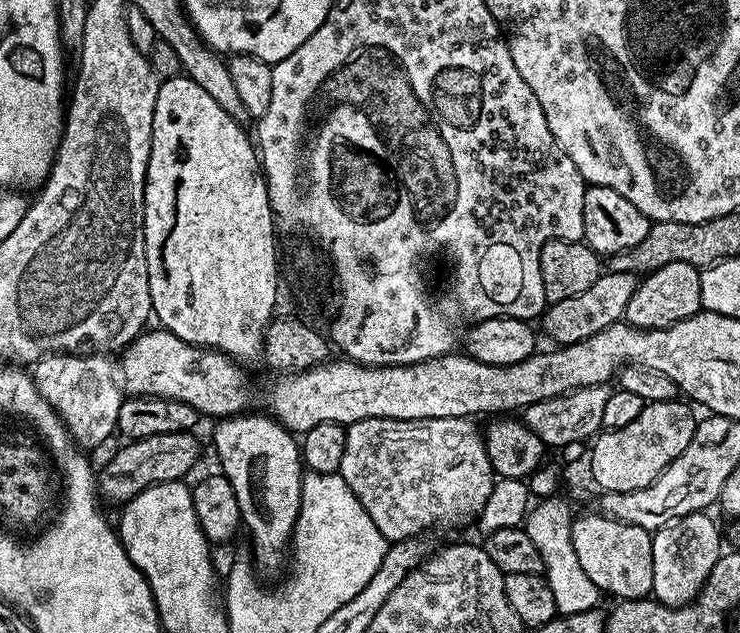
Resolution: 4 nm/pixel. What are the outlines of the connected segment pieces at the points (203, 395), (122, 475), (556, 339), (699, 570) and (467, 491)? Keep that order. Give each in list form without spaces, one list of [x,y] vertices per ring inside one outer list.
[[[145,330],[123,349],[122,383],[128,396],[157,396],[186,402],[201,417],[227,418],[245,411],[251,398],[248,376],[225,352],[196,348],[166,330]]]
[[[195,431],[191,432],[175,432],[174,434],[153,434],[151,438],[142,438],[141,440],[130,440],[127,441],[123,446],[125,448],[120,448],[116,453],[112,456],[112,461],[109,462],[108,465],[105,466],[104,469],[99,469],[98,472],[98,492],[101,497],[105,501],[113,500],[117,506],[123,505],[125,502],[133,500],[135,496],[138,494],[142,494],[142,490],[146,490],[150,486],[154,486],[155,484],[161,484],[162,482],[174,482],[175,480],[184,480],[187,477],[187,472],[191,470],[192,467],[195,466],[196,463],[200,460],[200,440],[196,437],[197,433]]]
[[[605,271],[582,294],[573,294],[571,298],[551,301],[542,313],[544,332],[556,346],[577,344],[610,326],[621,323],[626,314],[626,306],[630,298],[634,298],[634,290],[638,290],[640,280],[632,272]]]
[[[707,511],[692,512],[688,516],[684,516],[681,520],[673,520],[671,524],[667,524],[665,528],[658,528],[652,533],[652,553],[654,554],[654,582],[652,583],[651,595],[659,600],[661,604],[670,606],[671,608],[681,608],[683,604],[691,604],[696,599],[697,594],[702,590],[702,586],[706,582],[706,578],[710,574],[710,570],[714,570],[714,562],[718,562],[722,555],[722,547],[720,548],[720,538],[722,542],[722,532],[716,529],[714,521],[708,517]]]
[[[459,416],[437,420],[366,418],[347,425],[340,477],[350,490],[354,490],[362,511],[374,518],[374,526],[382,530],[389,542],[409,540],[412,536],[427,533],[427,528],[456,524],[467,516],[475,517],[483,510],[490,497],[494,473],[481,429],[472,424],[475,423],[471,419]]]

